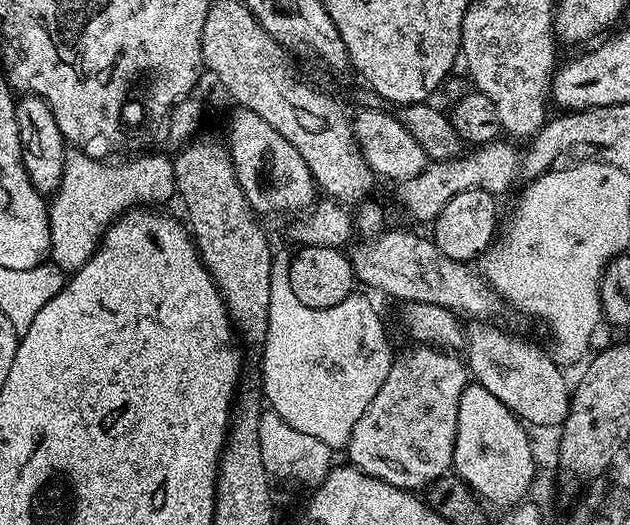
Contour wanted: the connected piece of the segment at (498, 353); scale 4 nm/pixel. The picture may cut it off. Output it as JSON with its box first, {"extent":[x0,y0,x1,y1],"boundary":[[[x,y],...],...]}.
{"extent":[465,319,572,426],"boundary":[[[479,319],[466,326],[465,364],[474,384],[497,395],[497,399],[501,399],[501,403],[505,403],[505,407],[509,407],[509,411],[528,426],[562,426],[571,410],[572,395],[569,381],[567,385],[563,378],[564,370],[546,348],[538,349],[533,342],[514,337],[495,325],[498,324]]]}

